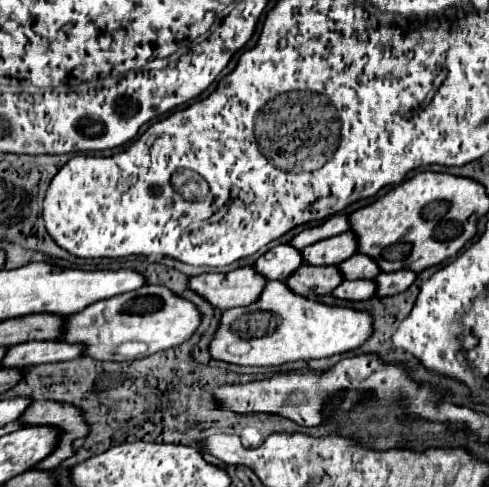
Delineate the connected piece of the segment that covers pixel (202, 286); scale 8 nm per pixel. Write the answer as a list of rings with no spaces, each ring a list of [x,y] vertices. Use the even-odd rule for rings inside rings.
[[[238,267],[230,273],[204,273],[190,277],[190,289],[206,297],[216,309],[248,307],[258,301],[266,279],[254,267]]]

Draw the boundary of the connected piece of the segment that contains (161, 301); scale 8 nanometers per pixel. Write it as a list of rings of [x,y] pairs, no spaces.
[[[144,285],[136,291],[92,303],[88,309],[70,315],[68,333],[64,333],[62,339],[88,341],[88,357],[108,361],[114,357],[112,355],[114,349],[126,341],[148,343],[146,355],[170,347],[178,347],[194,335],[200,323],[202,323],[202,315],[192,301],[172,293],[164,285]]]

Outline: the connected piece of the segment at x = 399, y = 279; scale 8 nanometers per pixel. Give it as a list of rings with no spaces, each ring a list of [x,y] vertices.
[[[400,269],[400,271],[392,271],[392,273],[380,273],[380,277],[376,277],[376,281],[380,281],[380,293],[376,293],[378,297],[384,295],[396,295],[404,289],[408,289],[414,281],[416,281],[416,273],[412,273],[410,269]]]

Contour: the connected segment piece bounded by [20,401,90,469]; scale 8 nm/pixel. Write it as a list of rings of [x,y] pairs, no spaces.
[[[34,401],[32,409],[20,417],[24,425],[52,425],[62,431],[62,445],[52,453],[52,457],[46,457],[42,465],[36,465],[38,469],[54,469],[62,461],[70,459],[76,453],[74,443],[78,439],[88,437],[90,427],[84,419],[84,411],[76,405],[62,403],[62,401]]]

